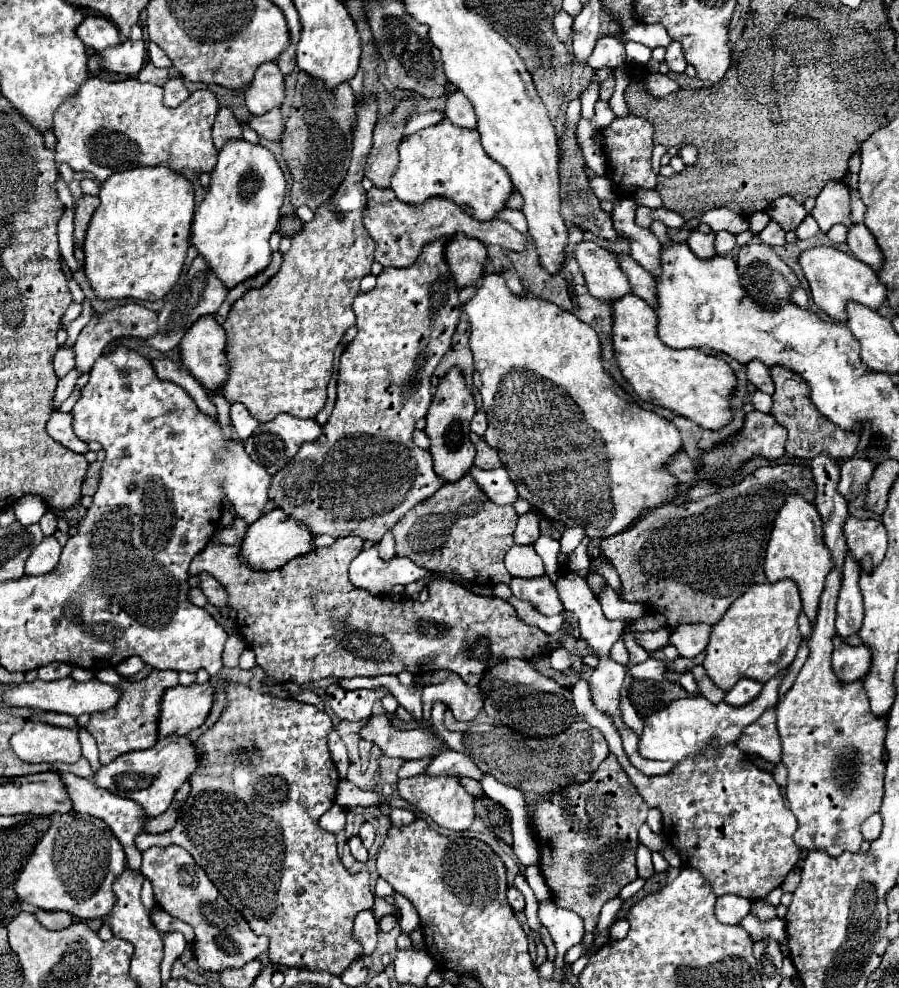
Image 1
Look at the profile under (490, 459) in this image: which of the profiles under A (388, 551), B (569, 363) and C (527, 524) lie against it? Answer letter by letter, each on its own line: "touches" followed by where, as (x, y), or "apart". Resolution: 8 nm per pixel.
A: apart
B: touches (494, 449)
C: apart

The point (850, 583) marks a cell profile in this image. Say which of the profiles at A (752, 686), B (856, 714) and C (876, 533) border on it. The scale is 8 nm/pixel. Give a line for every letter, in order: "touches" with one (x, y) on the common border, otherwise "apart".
A: apart
B: touches (838, 593)
C: touches (853, 556)

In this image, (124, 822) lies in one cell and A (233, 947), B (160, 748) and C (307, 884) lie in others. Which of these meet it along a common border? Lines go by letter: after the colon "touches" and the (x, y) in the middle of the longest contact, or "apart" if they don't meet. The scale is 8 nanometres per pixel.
A: touches (141, 861)
B: touches (121, 795)
C: touches (135, 842)

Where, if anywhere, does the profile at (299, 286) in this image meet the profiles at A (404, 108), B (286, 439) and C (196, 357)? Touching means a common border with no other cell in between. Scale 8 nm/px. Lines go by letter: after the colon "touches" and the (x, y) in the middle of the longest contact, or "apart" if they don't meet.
A: touches (370, 148)
B: touches (290, 415)
C: touches (226, 356)

